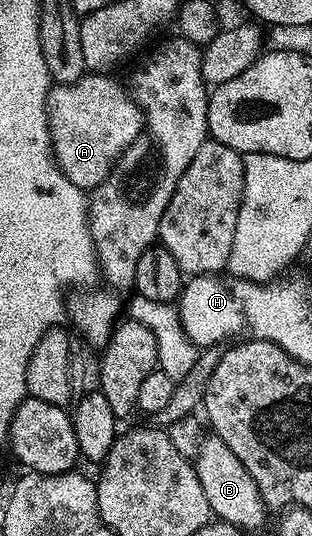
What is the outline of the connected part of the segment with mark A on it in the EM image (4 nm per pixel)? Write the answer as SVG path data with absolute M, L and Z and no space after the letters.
M86 74L73 84L50 87L47 110L49 111L49 133L53 139L53 155L67 178L82 190L99 187L117 165L117 159L129 149L131 142L141 132L143 117L141 107L133 100L124 83L109 74Z

